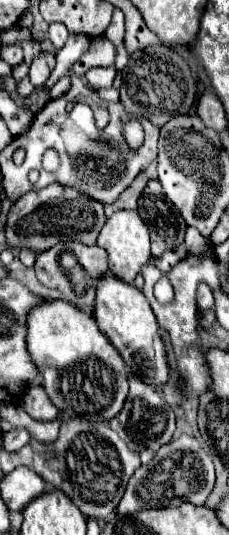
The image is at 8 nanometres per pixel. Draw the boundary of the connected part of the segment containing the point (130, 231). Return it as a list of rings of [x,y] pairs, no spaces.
[[[115,211],[105,227],[101,229],[99,233],[99,239],[97,239],[97,245],[103,247],[109,255],[109,271],[127,281],[127,283],[133,283],[133,279],[137,277],[141,265],[145,265],[151,257],[151,251],[149,251],[149,229],[145,225],[145,221],[141,221],[141,215],[137,211]]]

